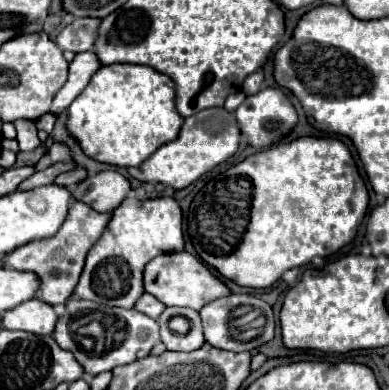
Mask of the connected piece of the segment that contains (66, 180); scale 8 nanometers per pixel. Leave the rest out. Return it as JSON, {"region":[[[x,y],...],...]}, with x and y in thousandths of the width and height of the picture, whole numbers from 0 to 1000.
{"region":[[[198,426],[193,436],[177,436],[177,441],[152,446],[152,451],[141,456],[141,472],[157,472],[157,477],[167,477],[167,482],[177,482],[177,487],[193,487],[198,472],[213,467],[213,456],[224,456],[224,436],[208,431],[208,426]]]}

